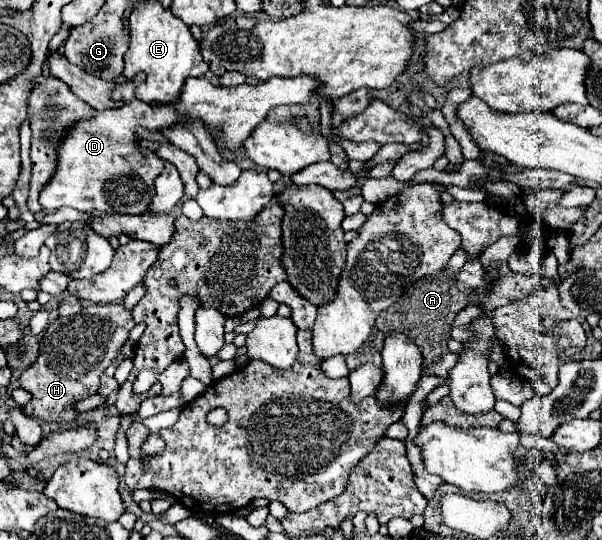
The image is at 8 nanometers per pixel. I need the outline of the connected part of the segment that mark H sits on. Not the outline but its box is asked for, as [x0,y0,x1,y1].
[19,302,133,422]

